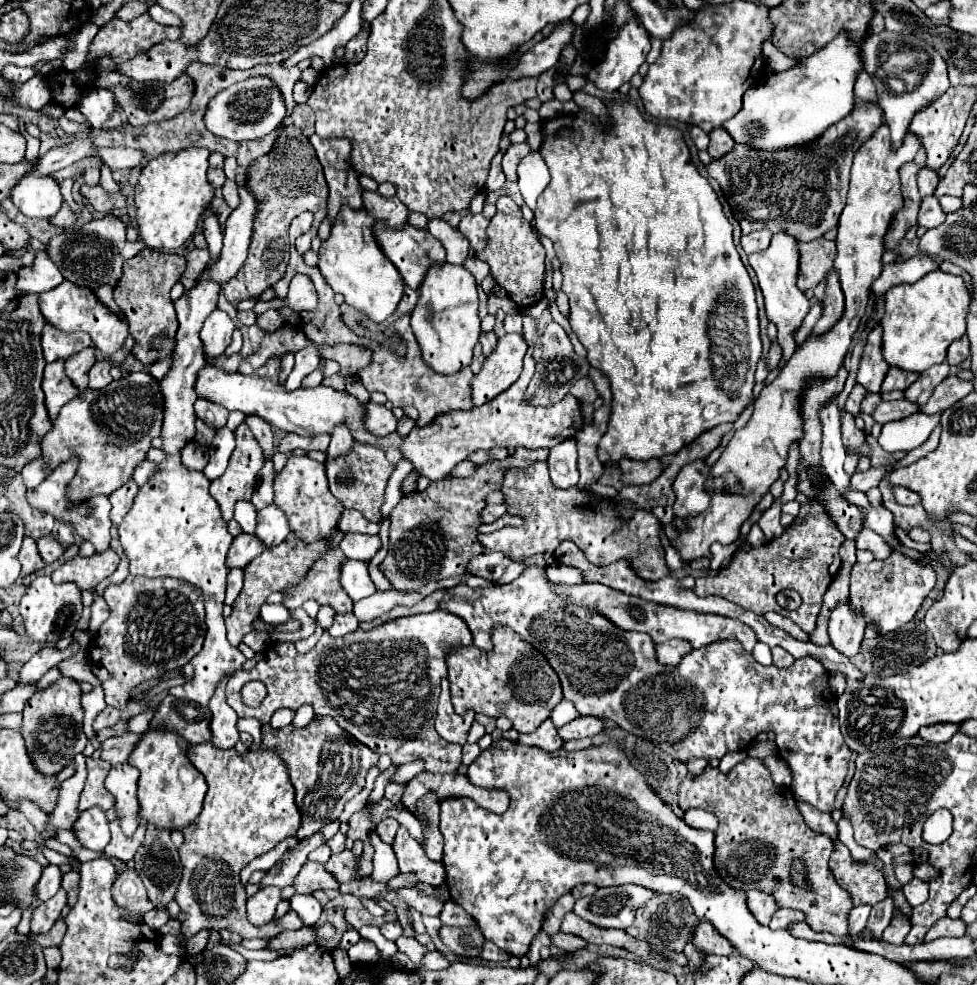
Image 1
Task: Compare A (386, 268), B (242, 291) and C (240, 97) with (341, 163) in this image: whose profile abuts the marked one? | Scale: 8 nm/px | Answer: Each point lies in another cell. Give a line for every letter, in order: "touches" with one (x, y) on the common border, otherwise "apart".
A: touches (341, 209)
B: touches (323, 174)
C: apart

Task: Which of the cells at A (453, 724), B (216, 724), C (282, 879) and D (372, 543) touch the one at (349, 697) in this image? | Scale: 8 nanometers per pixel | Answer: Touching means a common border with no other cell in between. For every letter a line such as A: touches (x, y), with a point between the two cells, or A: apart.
A: touches (436, 716)
B: touches (226, 700)
C: apart
D: apart

